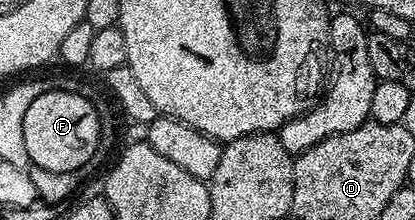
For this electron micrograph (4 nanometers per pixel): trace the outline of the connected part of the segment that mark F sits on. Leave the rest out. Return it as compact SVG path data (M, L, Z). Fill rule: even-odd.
M59 89L39 95L35 99L35 103L32 103L31 107L27 107L27 115L23 118L23 143L27 147L27 155L30 162L43 171L66 173L83 167L95 153L96 147L100 143L100 135L100 119L97 117L96 106L83 95Z

